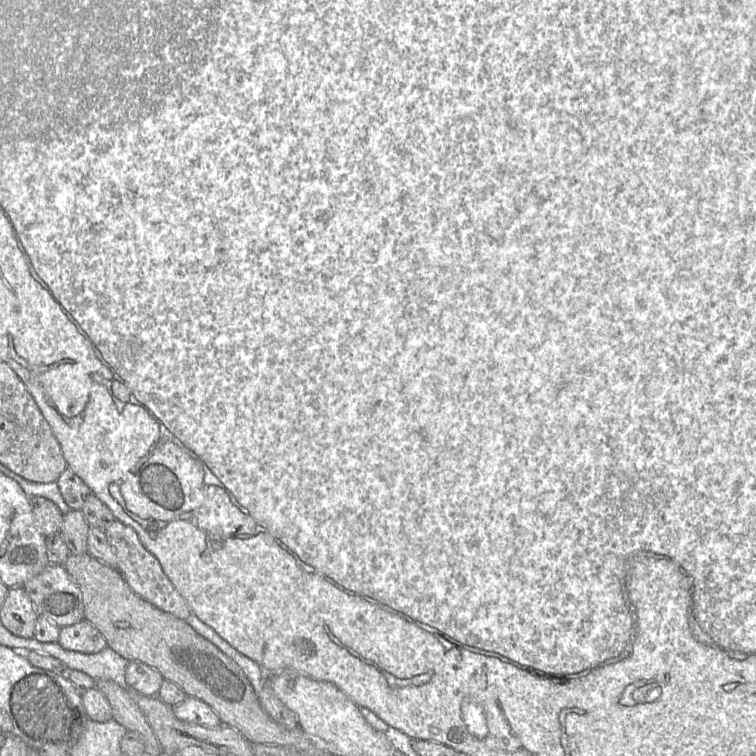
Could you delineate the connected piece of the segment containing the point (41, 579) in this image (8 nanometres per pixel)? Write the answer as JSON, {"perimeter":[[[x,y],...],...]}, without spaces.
{"perimeter":[[[49,564],[40,574],[25,582],[23,588],[29,595],[38,616],[47,618],[60,628],[84,620],[82,591],[63,565]]]}

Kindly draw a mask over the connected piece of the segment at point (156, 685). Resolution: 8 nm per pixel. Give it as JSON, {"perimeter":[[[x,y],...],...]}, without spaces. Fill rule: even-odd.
{"perimeter":[[[137,660],[128,662],[125,679],[129,689],[145,696],[157,696],[164,680],[156,669]]]}

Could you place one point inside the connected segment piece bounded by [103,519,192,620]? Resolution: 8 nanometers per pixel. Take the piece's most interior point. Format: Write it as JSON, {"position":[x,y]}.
{"position":[142,572]}

